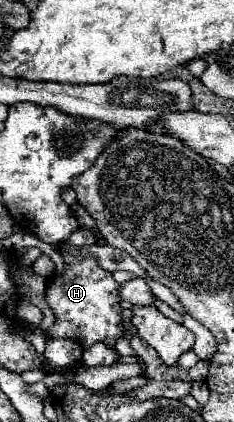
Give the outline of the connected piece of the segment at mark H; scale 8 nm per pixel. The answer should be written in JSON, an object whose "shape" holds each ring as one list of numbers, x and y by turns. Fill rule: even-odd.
{"shape":[[64,255,66,259,66,273,60,279,50,279,50,285,46,289,46,301,50,309,56,315,56,325,48,331,50,337,68,337,78,341,82,347,90,347,98,341,114,347,114,341,122,337,122,317,120,317,120,297,118,287,108,271,104,271,94,259,74,259,70,255]]}

